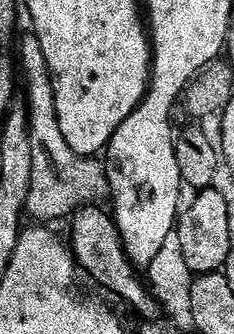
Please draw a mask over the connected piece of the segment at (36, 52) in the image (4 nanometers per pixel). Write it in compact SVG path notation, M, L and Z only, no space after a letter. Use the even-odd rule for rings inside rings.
M27 33L24 39L22 36L17 47L17 59L21 64L22 78L23 75L27 78L25 102L29 112L29 146L33 149L33 173L26 214L32 215L35 221L66 220L76 211L88 205L102 204L102 199L108 198L107 173L98 158L78 155L69 149L69 141L65 141L59 128L51 70L45 61L45 53L41 53L41 41L36 35Z

